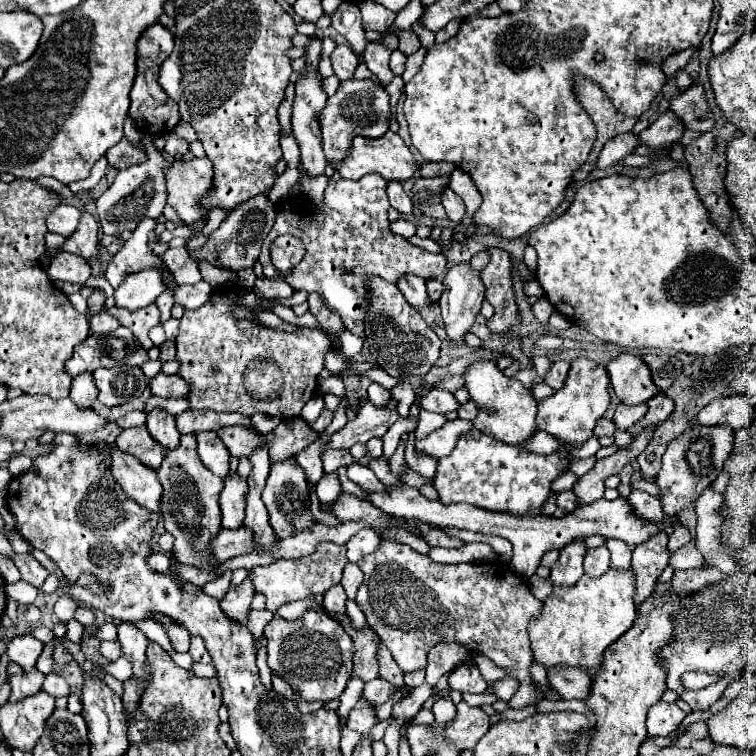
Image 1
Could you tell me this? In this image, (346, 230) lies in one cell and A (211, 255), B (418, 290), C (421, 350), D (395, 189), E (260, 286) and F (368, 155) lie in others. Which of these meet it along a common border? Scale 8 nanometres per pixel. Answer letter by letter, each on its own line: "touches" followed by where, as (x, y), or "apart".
A: touches (268, 233)
B: touches (411, 275)
C: touches (371, 296)
D: touches (387, 194)
E: touches (289, 284)
F: touches (362, 177)

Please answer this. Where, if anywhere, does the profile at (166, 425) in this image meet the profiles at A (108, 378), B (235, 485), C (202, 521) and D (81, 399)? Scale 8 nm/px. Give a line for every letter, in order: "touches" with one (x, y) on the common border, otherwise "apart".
A: apart
B: apart
C: touches (178, 444)
D: apart

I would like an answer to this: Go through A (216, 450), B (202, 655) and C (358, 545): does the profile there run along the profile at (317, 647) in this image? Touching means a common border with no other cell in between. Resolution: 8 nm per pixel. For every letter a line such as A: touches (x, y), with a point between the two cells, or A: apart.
A: apart
B: apart
C: apart

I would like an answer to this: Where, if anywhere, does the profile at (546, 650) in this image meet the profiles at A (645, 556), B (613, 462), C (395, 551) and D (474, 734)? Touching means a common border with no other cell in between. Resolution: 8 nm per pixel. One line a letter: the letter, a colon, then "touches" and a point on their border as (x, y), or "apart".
A: touches (635, 588)
B: apart
C: touches (528, 631)
D: apart

